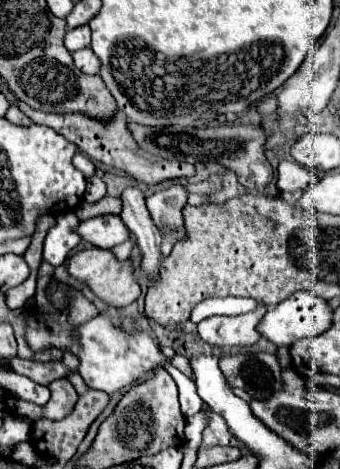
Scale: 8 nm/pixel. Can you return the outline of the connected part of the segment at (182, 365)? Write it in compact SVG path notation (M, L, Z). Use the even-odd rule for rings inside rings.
M176 354L175 356L171 357L171 363L185 376L187 376L190 379L193 379L193 372L189 365L189 361L186 357Z

